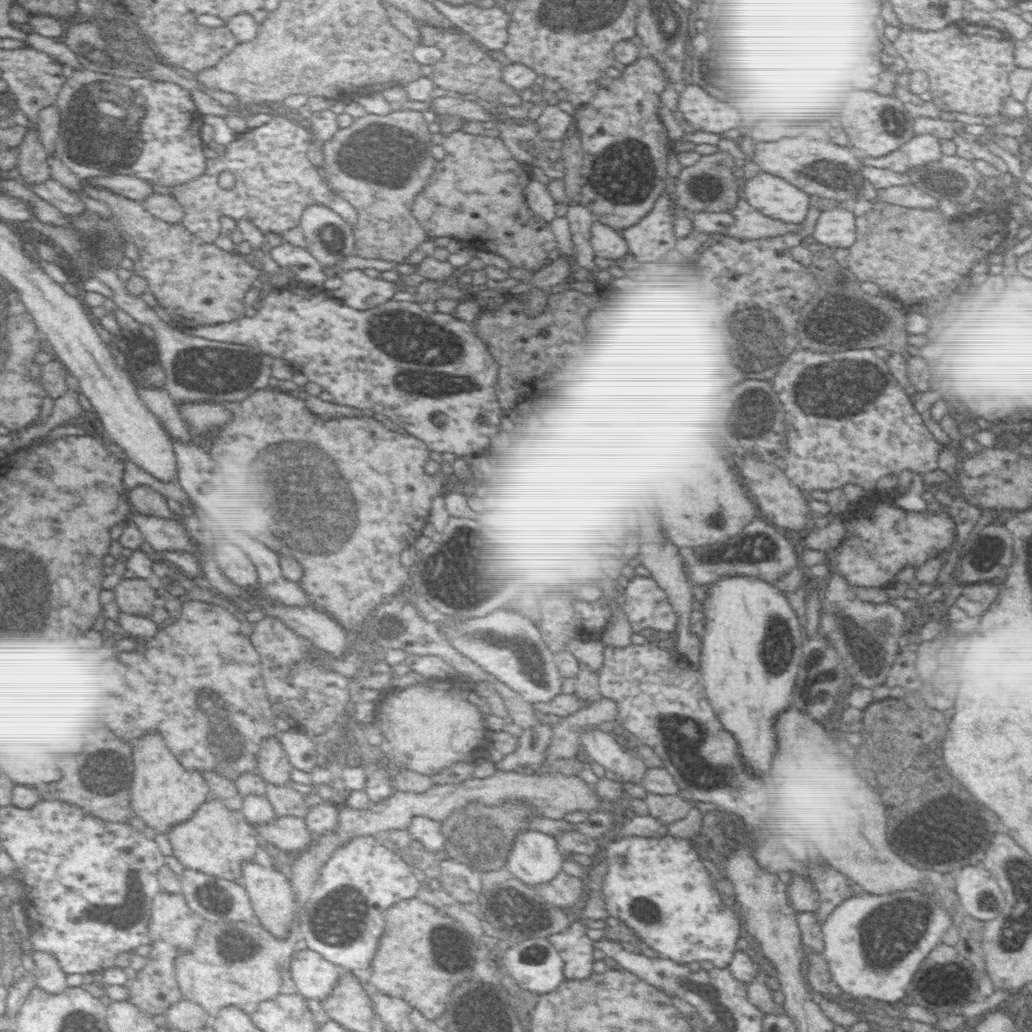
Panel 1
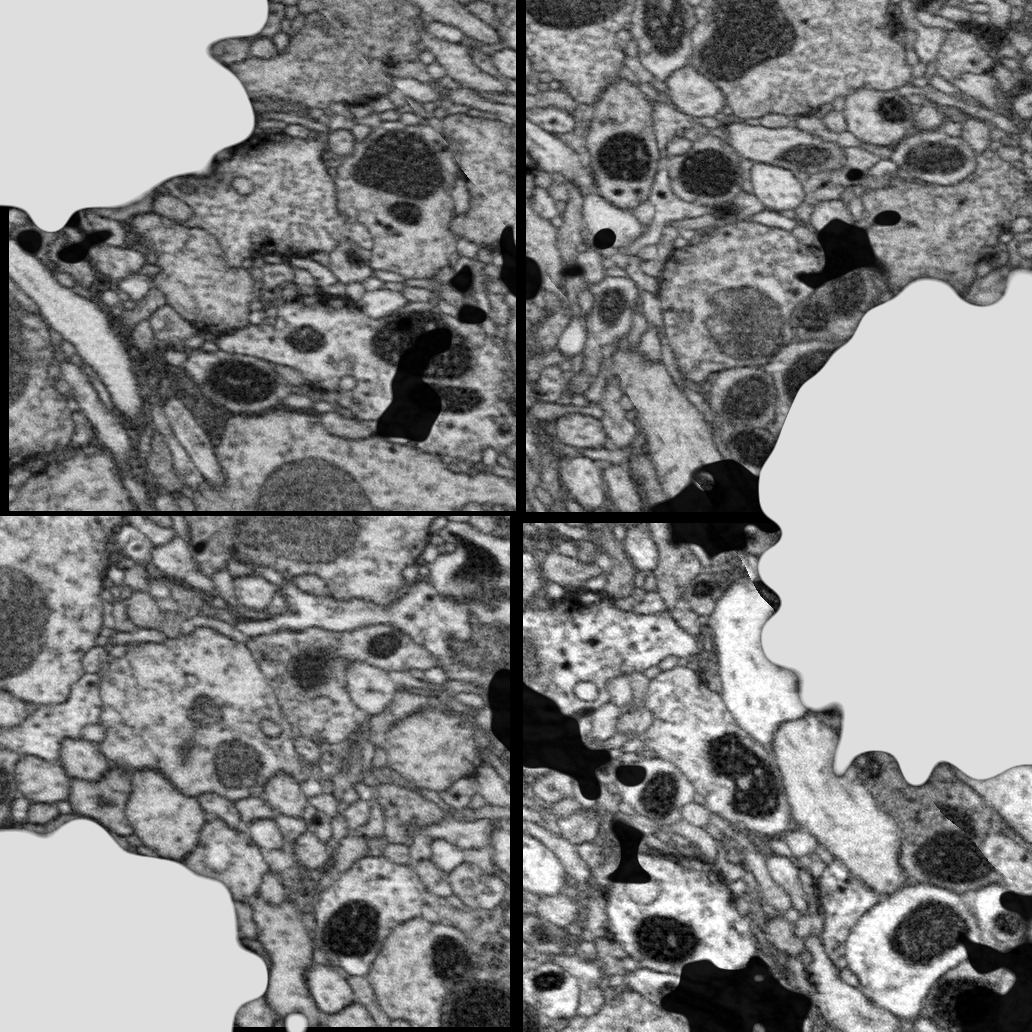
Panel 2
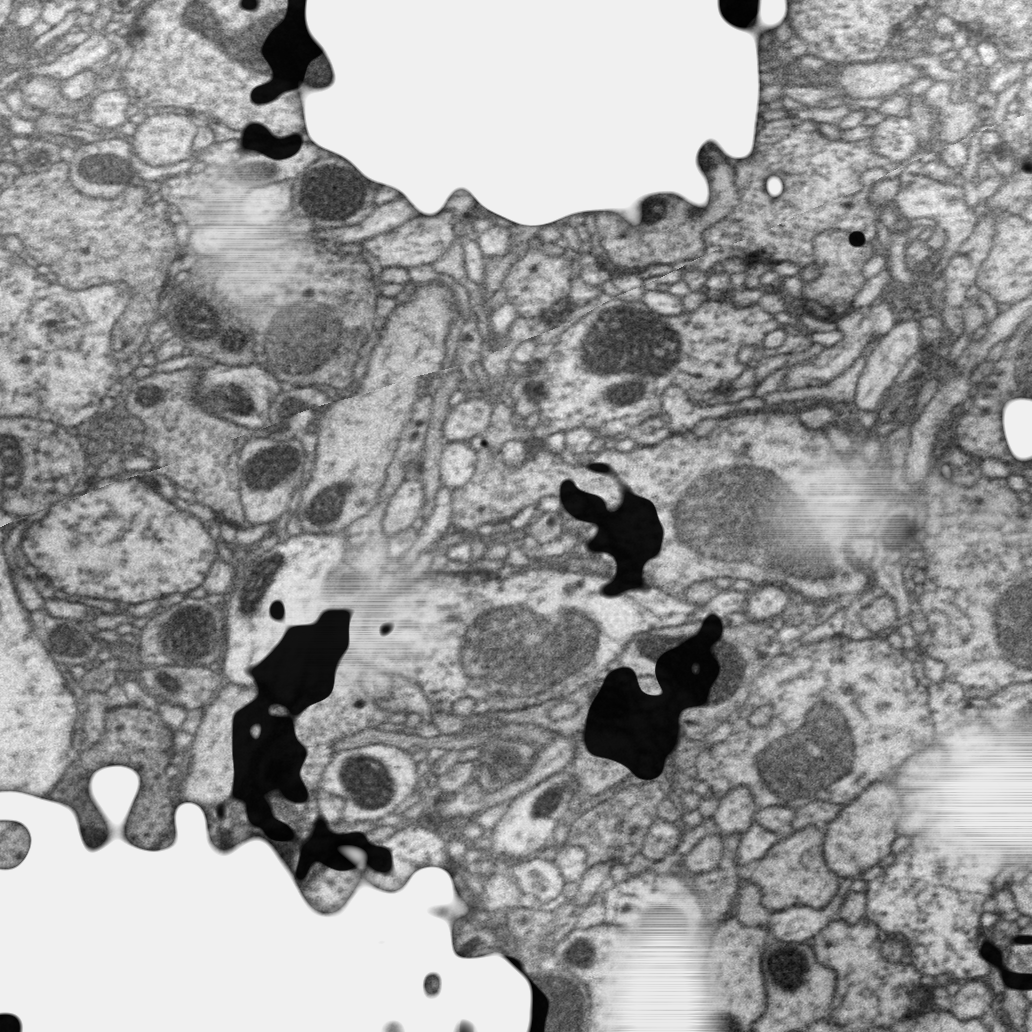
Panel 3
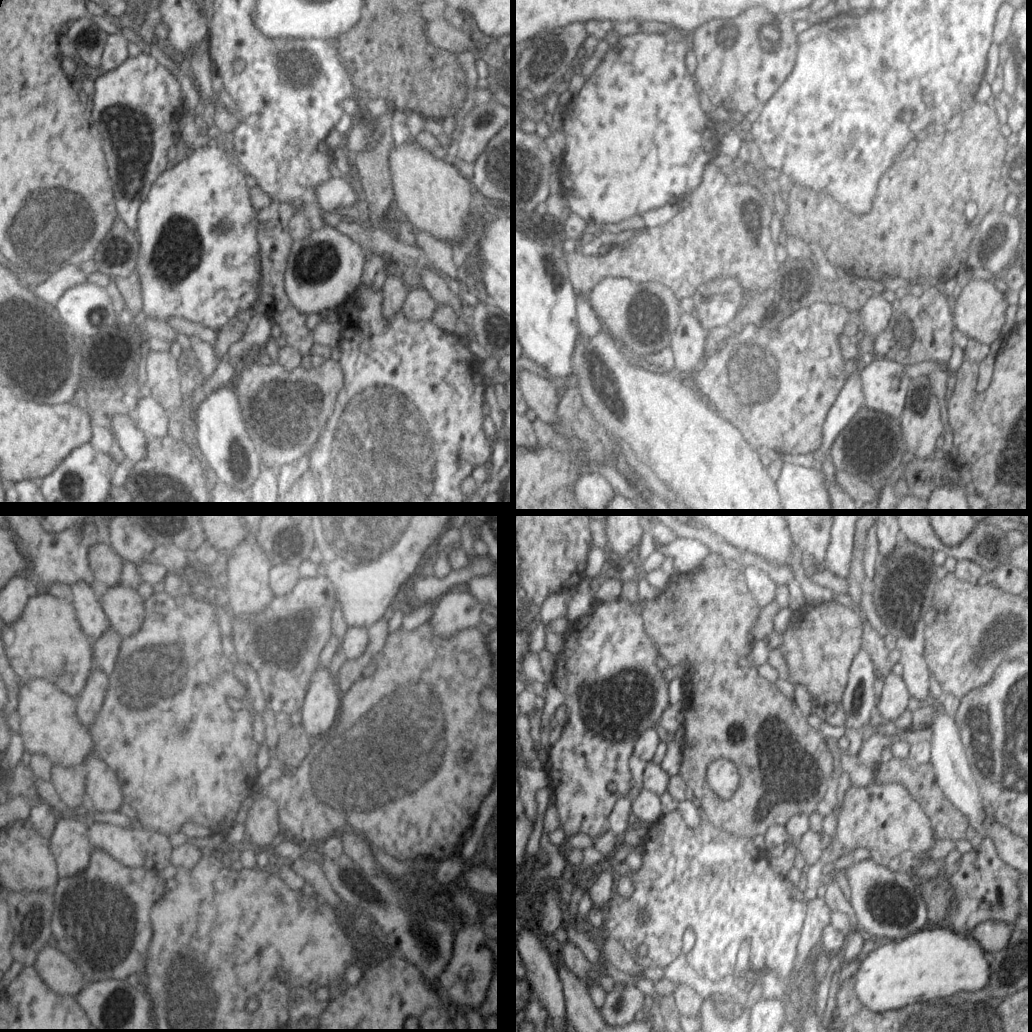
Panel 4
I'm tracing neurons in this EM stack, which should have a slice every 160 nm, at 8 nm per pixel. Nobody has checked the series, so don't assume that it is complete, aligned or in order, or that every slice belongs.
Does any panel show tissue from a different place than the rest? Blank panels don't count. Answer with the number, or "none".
none

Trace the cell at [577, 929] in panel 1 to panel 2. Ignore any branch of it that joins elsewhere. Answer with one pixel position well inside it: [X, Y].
[589, 973]

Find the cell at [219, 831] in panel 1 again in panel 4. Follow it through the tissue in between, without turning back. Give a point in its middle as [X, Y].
[47, 641]

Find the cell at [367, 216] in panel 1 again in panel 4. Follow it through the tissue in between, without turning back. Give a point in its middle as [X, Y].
[732, 712]

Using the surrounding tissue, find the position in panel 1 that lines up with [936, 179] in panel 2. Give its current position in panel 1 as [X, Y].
[938, 198]

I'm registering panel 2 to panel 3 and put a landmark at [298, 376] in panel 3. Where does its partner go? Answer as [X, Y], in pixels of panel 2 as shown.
[742, 361]

